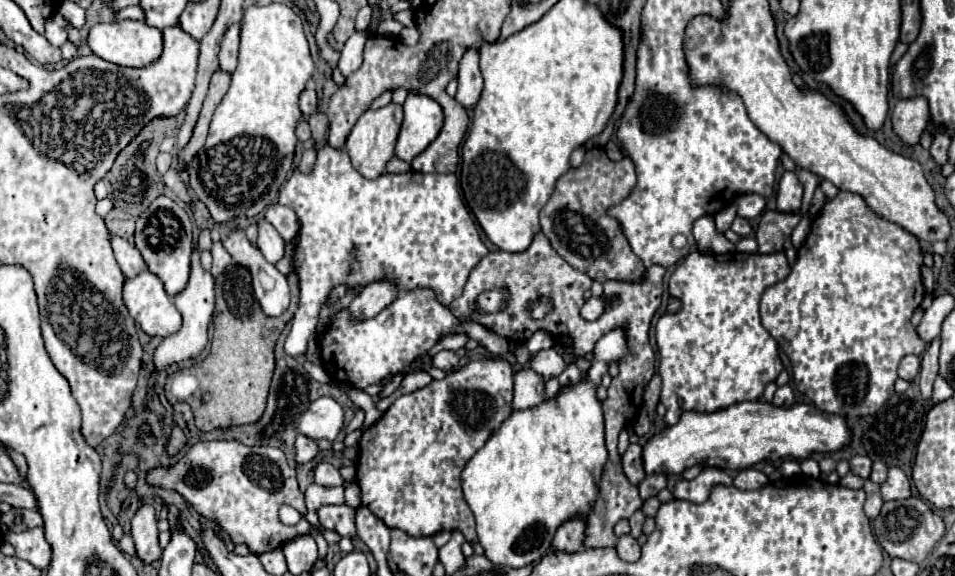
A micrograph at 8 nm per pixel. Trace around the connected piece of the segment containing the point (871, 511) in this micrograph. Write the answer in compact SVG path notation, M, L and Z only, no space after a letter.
M865 481L865 493L867 493L867 501L865 501L865 515L869 519L875 519L881 511L881 505L883 505L883 499L881 499L881 491L879 491L879 485L873 483L873 481Z

